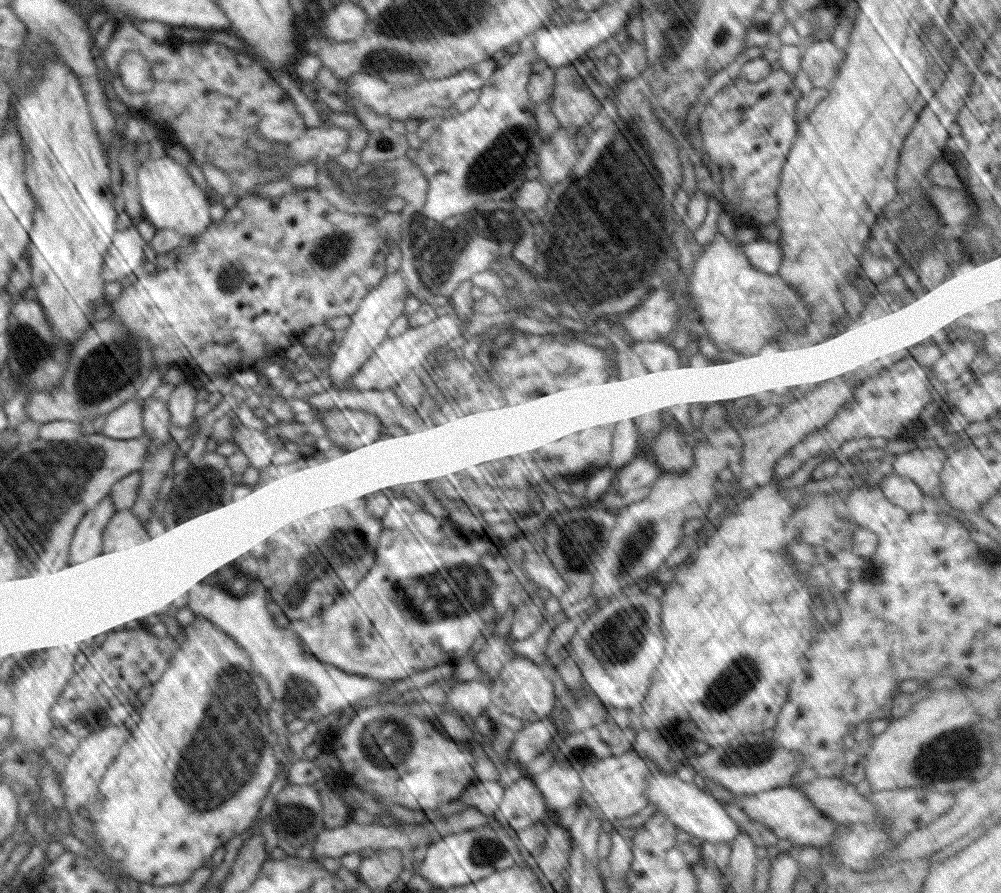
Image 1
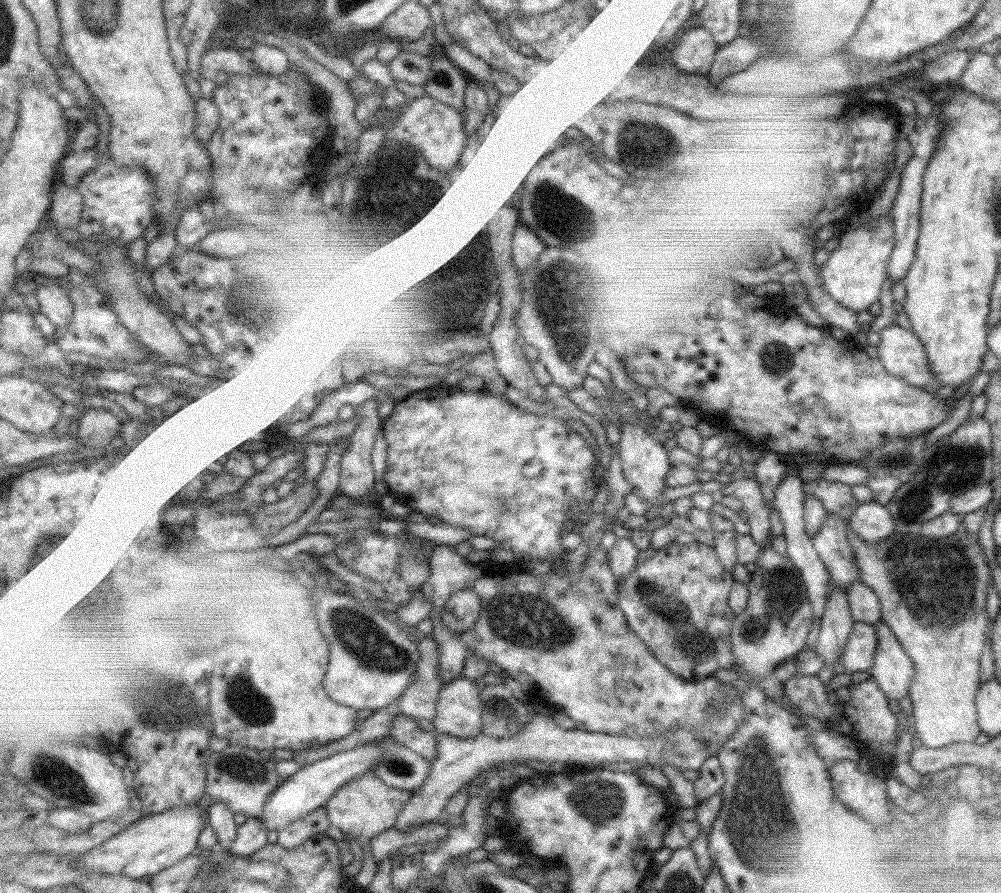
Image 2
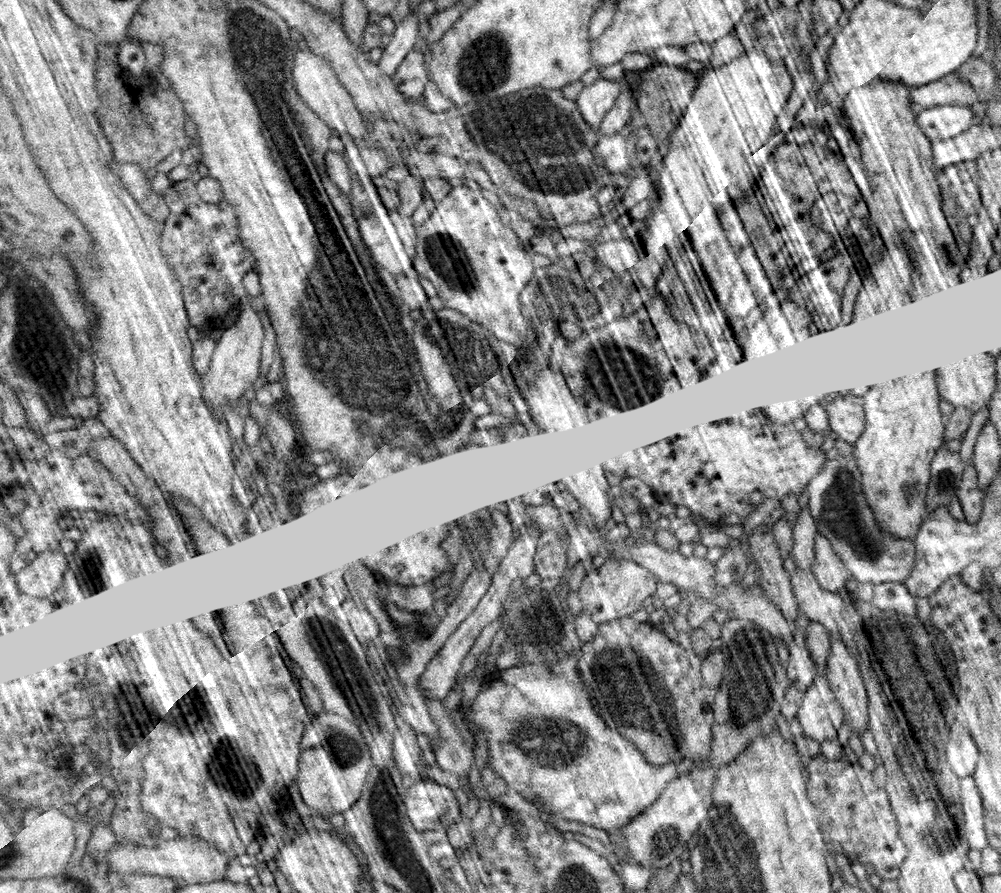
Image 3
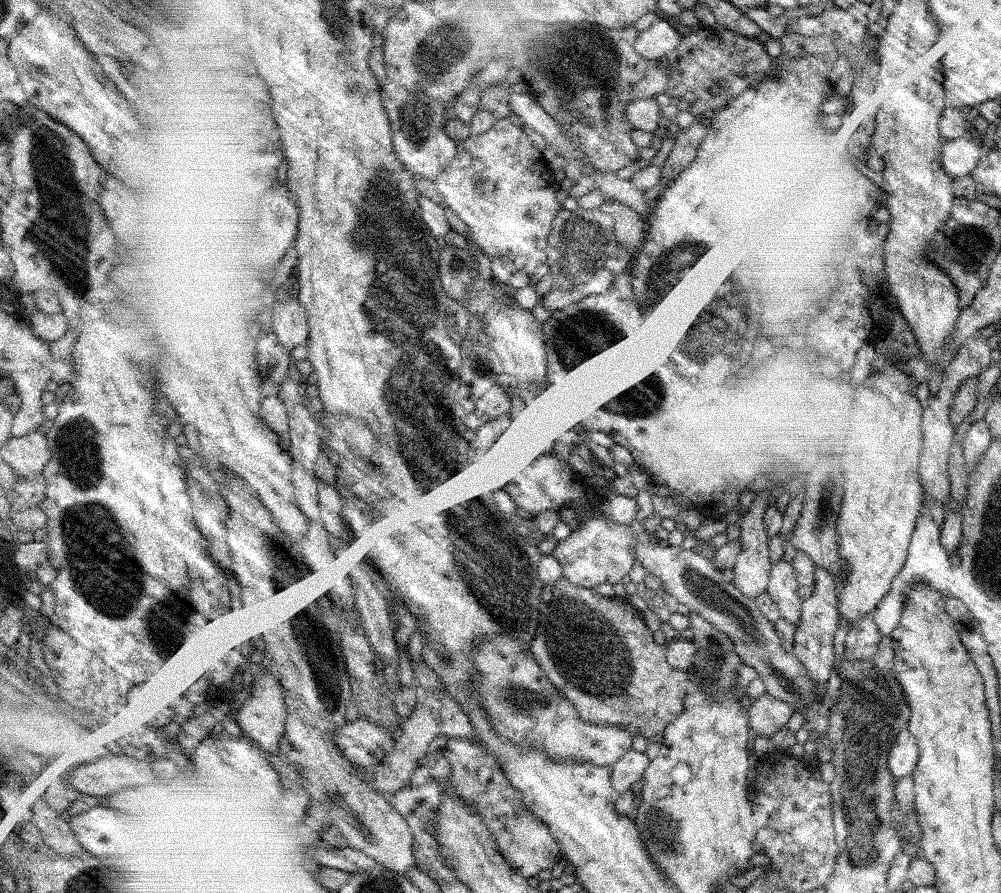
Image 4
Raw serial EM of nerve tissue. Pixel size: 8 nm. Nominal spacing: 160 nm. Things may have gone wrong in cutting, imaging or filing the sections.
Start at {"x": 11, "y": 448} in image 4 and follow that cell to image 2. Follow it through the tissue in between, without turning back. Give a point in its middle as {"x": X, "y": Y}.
{"x": 99, "y": 427}

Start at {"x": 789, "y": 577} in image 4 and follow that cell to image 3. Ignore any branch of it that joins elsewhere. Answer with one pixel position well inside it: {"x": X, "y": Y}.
{"x": 912, "y": 686}

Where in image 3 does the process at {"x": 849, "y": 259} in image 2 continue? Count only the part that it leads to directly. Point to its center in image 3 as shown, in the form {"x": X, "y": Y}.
{"x": 783, "y": 334}

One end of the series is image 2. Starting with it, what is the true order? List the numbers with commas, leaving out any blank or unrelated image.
2, 1, 3, 4

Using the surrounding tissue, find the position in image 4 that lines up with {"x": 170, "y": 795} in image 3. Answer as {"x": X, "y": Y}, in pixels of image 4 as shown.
{"x": 91, "y": 672}

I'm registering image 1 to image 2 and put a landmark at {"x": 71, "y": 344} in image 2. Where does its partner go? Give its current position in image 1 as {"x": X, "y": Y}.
{"x": 927, "y": 405}

